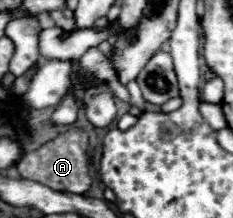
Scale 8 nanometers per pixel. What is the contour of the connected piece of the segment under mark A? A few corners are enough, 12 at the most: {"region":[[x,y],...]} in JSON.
{"region":[[68,128],[16,168],[58,192],[86,194],[88,134]]}

